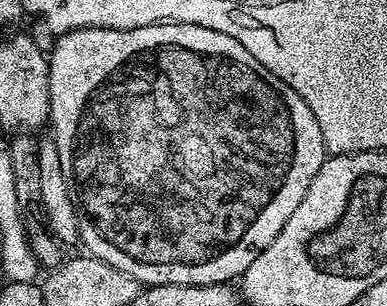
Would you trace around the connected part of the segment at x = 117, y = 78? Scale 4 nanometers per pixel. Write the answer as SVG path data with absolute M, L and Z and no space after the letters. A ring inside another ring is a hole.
M158 22L156 26L140 26L130 30L79 28L72 30L70 34L60 35L54 42L57 43L53 46L53 54L51 50L48 55L49 122L51 127L53 126L53 131L51 131L53 143L59 148L63 176L67 176L67 188L71 188L71 196L77 205L77 213L81 215L79 220L80 245L86 246L89 249L86 251L92 257L111 264L111 268L119 268L119 272L123 272L129 278L134 278L135 281L146 287L166 286L167 284L219 286L240 279L245 270L251 268L251 260L255 260L255 256L259 256L259 252L263 252L263 248L267 248L267 244L271 244L271 240L275 240L275 236L279 236L283 232L283 224L287 224L287 220L291 220L291 212L295 212L295 208L299 208L299 200L303 200L303 196L307 196L307 188L311 184L311 180L319 172L319 168L327 157L327 151L323 144L323 132L319 132L319 124L315 124L315 116L311 116L311 108L307 108L307 104L303 104L299 92L295 92L295 88L287 88L287 84L283 84L283 80L279 80L279 76L267 72L267 68L263 68L263 64L259 64L259 60L255 60L255 56L251 56L251 52L247 52L247 48L243 48L243 44L239 44L239 40L231 40L231 36L227 36L223 32L215 32L211 28L203 28L186 22Z

